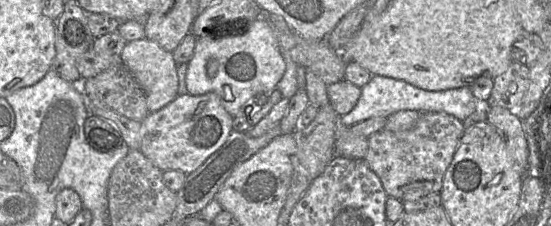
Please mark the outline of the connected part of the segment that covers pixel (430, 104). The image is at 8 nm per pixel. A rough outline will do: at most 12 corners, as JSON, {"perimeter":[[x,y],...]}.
{"perimeter":[[372,75],[351,127],[403,110],[445,112],[463,122],[476,111],[470,87],[427,91]]}

